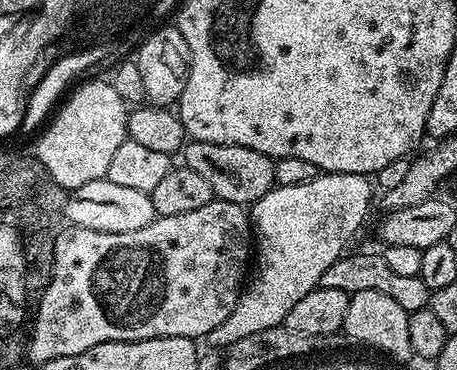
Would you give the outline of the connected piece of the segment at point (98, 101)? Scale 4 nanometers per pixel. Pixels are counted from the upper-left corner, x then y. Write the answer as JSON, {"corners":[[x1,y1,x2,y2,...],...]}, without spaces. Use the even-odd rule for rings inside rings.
{"corners":[[85,80,83,83,80,83,85,83,85,85,77,84,67,94,66,100,68,99,68,102,64,106,61,104,55,110,54,116,47,122,43,132,40,133,43,138,43,144,40,146,43,166,46,167,48,174,65,191,82,187,82,183,90,183,91,181,107,178,110,158,114,155,114,151,118,151,118,147,128,135,128,115,130,109,129,106,124,104,122,95,118,95,118,91,114,91,114,87,107,80,87,81]]}

